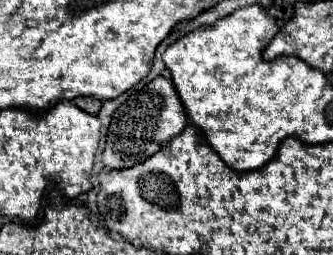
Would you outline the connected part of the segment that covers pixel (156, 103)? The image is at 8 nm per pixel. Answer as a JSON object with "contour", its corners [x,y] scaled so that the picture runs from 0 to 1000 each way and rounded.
{"contour":[[[471,298],[429,353],[399,361],[345,431],[321,510],[321,541],[315,541],[315,588],[303,620],[309,651],[321,667],[369,667],[417,635],[435,635],[441,620],[471,604],[471,588],[483,588],[495,557],[544,525],[556,494],[562,494],[562,447],[526,361],[514,306]]]}

